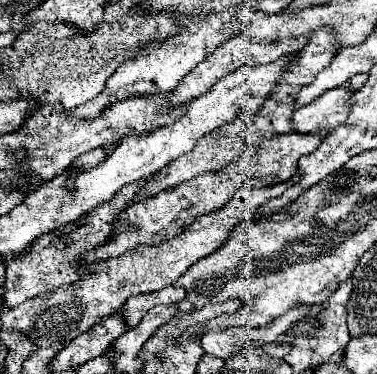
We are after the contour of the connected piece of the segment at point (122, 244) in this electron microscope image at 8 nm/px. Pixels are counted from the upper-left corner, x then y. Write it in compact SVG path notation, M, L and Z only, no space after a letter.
M314 132L314 134L274 136L272 140L262 140L260 146L252 154L246 154L232 164L226 164L224 168L220 168L220 172L206 172L172 190L160 192L148 200L132 204L118 220L116 236L110 238L108 244L104 244L102 248L96 248L94 252L86 252L82 260L100 262L100 260L122 256L128 250L136 250L138 244L156 244L156 242L168 240L172 232L180 232L180 228L192 224L198 216L220 210L240 188L260 188L260 186L272 186L272 184L290 180L290 176L298 172L296 166L298 166L300 156L314 152L314 148L320 146L320 140L324 136L326 132Z

